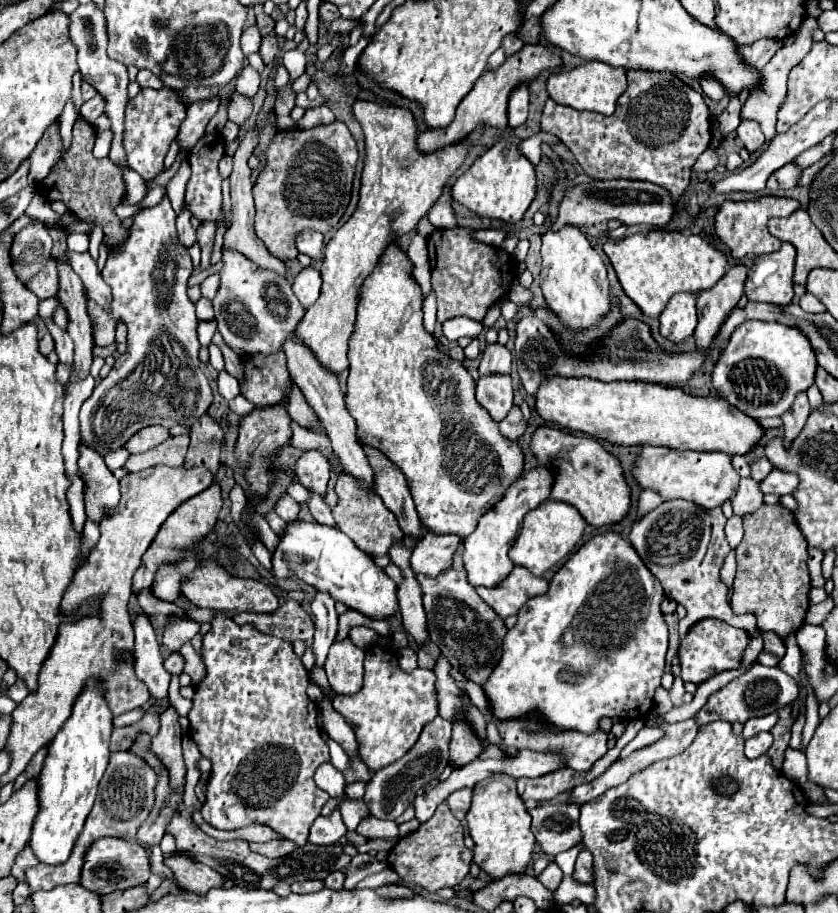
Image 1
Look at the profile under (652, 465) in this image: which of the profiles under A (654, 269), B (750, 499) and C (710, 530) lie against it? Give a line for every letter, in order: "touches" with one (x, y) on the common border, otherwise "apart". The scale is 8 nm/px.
A: apart
B: touches (736, 489)
C: touches (693, 503)

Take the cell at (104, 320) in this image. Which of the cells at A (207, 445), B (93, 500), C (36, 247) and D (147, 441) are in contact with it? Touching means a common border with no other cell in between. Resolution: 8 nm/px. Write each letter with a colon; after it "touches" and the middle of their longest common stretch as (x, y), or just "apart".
A: touches (198, 419)
B: touches (91, 448)
C: apart
D: touches (141, 429)

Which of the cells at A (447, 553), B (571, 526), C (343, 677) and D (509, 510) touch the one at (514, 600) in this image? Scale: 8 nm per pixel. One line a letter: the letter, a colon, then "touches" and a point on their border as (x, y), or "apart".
A: apart
B: touches (529, 570)
C: apart
D: touches (499, 582)

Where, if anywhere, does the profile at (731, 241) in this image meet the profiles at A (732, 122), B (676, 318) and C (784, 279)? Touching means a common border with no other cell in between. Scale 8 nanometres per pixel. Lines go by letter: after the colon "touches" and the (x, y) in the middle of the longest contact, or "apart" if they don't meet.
A: apart
B: apart
C: touches (771, 252)

